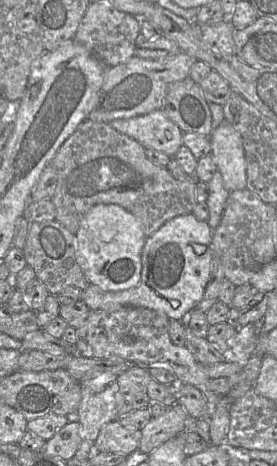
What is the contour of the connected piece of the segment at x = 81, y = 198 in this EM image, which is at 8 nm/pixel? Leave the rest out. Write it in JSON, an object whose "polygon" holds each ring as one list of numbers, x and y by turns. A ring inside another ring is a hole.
{"polygon":[[83,121,61,145,51,164,57,173,57,185,51,198,56,210,55,220,74,234,83,216,97,204,117,204,132,213,140,220,146,237,172,218,191,213,197,204,195,178,175,179,166,168,147,158,145,148,139,142,115,130,107,122]]}

